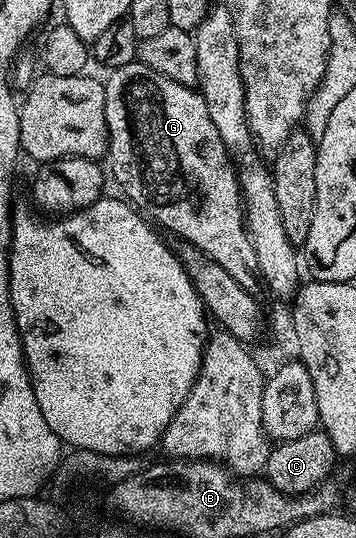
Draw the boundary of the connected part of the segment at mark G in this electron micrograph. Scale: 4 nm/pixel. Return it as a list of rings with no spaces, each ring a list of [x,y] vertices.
[[[139,62],[114,68],[108,73],[108,76],[109,80],[106,79],[104,81],[105,121],[109,131],[109,150],[107,153],[109,164],[107,163],[107,172],[111,177],[112,183],[114,180],[125,191],[123,193],[124,199],[132,204],[134,208],[144,210],[146,213],[153,212],[154,217],[152,216],[152,219],[154,221],[157,219],[158,222],[156,221],[156,223],[162,229],[165,227],[169,232],[178,232],[185,239],[184,243],[186,245],[198,248],[198,250],[204,252],[209,259],[215,261],[219,266],[223,266],[223,270],[227,270],[227,274],[231,274],[231,278],[235,278],[235,282],[239,282],[239,286],[243,286],[248,292],[256,293],[258,291],[257,287],[262,287],[263,281],[257,271],[255,246],[249,237],[247,217],[239,187],[239,176],[235,171],[234,165],[233,168],[229,165],[230,153],[226,149],[223,138],[219,138],[219,130],[215,130],[215,122],[211,122],[211,114],[207,114],[207,102],[201,97],[200,91],[196,87],[188,88],[183,86],[179,82],[175,82],[171,78],[167,78]]]

